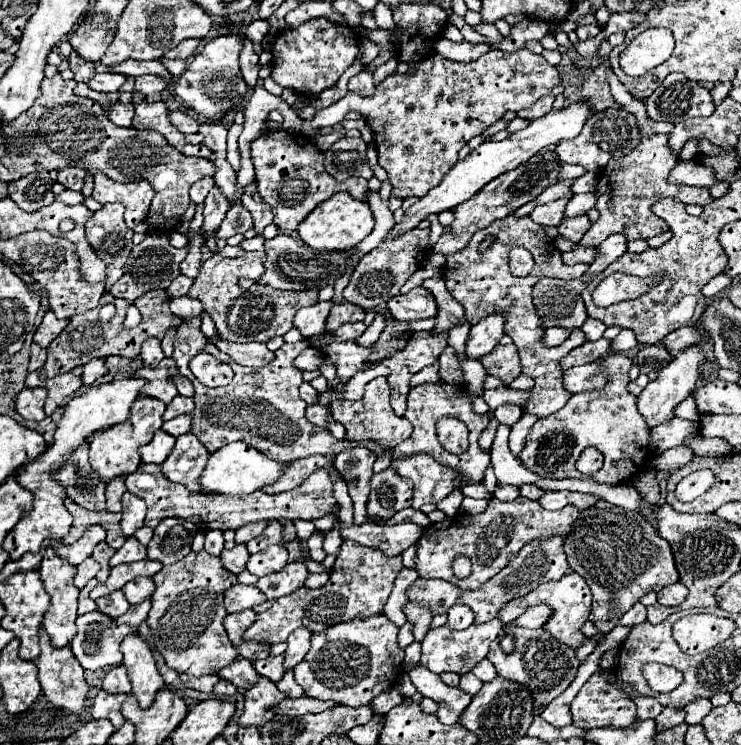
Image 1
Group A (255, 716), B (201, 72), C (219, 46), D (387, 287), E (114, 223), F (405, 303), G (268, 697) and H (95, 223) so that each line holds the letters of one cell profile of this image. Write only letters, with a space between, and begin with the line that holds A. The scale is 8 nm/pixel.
A G
B C
D
E H
F

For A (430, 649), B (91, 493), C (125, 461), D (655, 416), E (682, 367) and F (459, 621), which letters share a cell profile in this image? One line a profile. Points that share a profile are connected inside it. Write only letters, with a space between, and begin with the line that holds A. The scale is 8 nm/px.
A
B
C
D E
F

